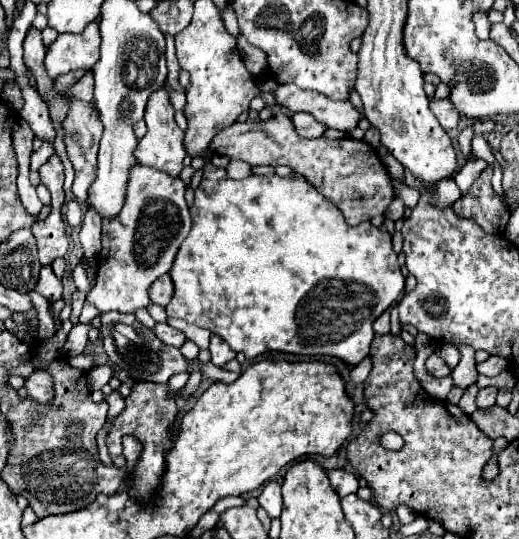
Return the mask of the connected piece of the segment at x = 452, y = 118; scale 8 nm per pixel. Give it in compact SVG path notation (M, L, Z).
M431 98L431 112L437 116L437 120L441 122L441 126L443 126L447 132L451 132L453 128L457 128L459 114L457 114L457 108L453 106L451 98L443 98L443 100Z

